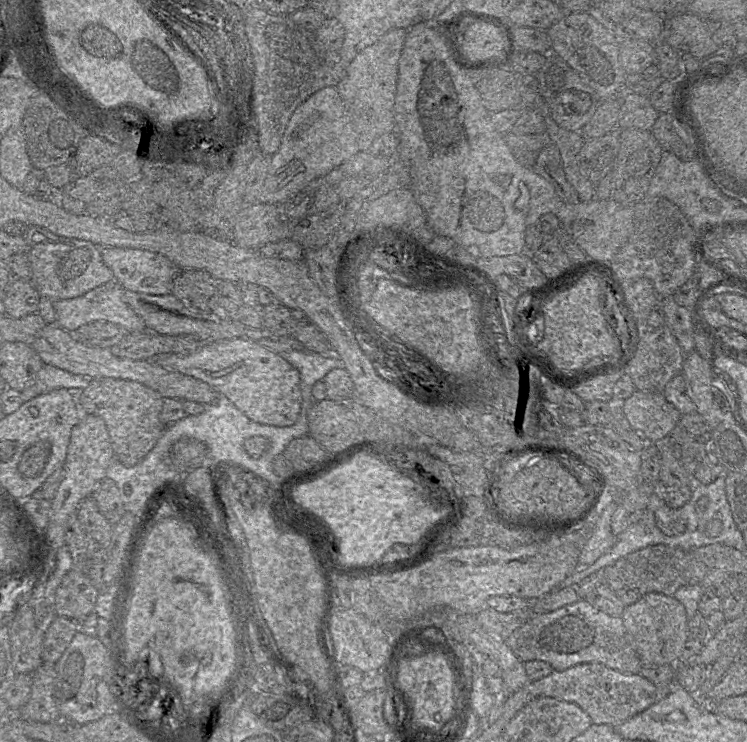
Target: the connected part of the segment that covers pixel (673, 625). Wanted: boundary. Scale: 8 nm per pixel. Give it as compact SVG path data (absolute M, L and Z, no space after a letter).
M647 593L637 602L627 605L621 615L627 640L643 666L674 665L682 657L689 637L688 617L684 606L672 596Z

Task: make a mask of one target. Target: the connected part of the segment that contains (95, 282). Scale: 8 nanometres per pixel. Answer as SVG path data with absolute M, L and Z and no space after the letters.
M28 226L23 236L28 244L27 255L32 270L30 282L42 297L51 300L75 298L109 281L115 281L112 270L101 257L101 247L104 246L58 236L38 226Z

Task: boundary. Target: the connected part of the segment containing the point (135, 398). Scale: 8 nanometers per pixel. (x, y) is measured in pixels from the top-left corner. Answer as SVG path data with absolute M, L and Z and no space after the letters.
M91 378L89 384L77 393L78 406L82 414L101 417L107 427L114 458L126 467L138 464L155 446L166 426L160 420L164 398L153 389L131 380L114 378Z

